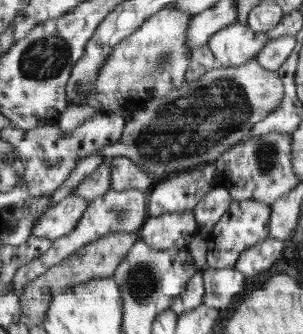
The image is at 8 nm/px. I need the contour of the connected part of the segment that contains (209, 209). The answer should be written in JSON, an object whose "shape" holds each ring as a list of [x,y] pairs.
{"shape":[[[219,186],[208,192],[193,209],[198,221],[197,235],[206,237],[227,212],[235,195],[225,186]]]}

